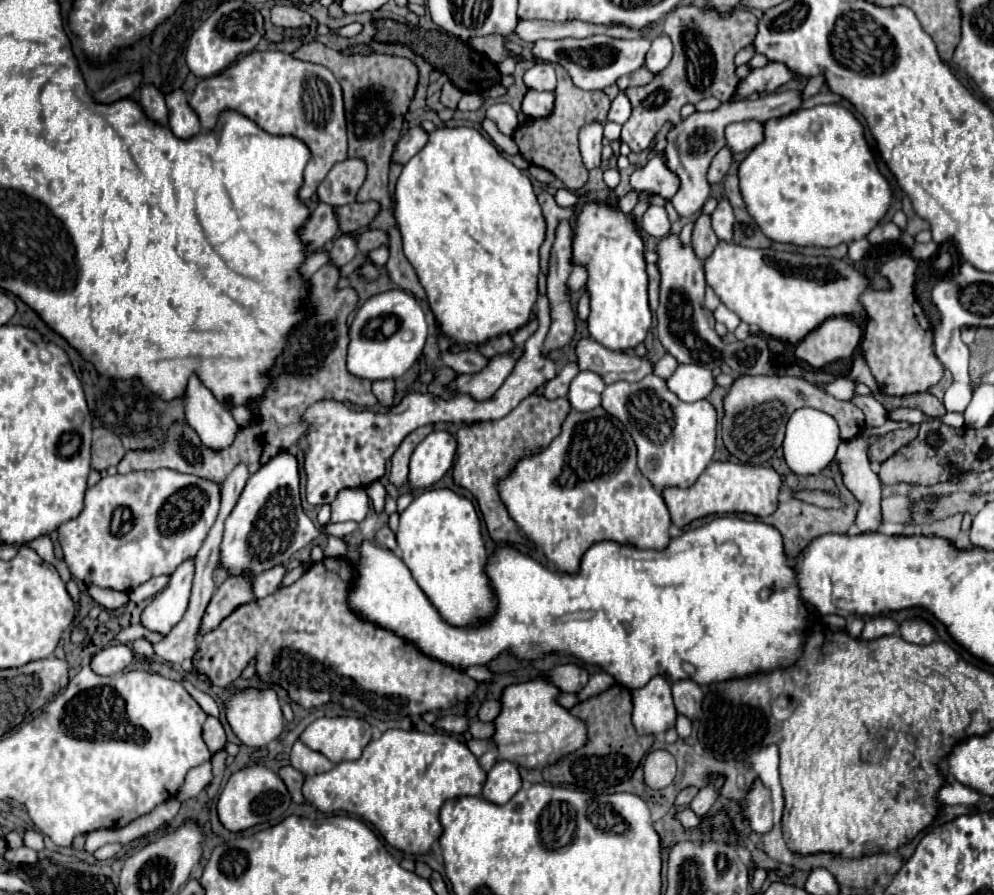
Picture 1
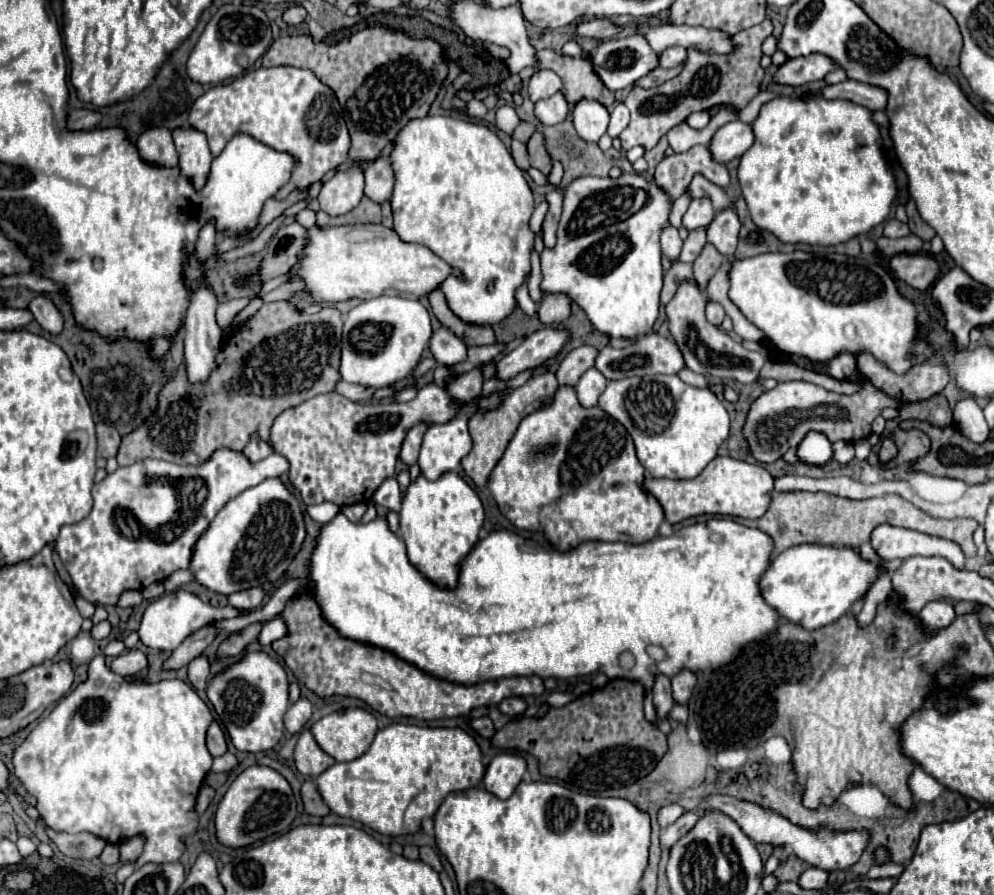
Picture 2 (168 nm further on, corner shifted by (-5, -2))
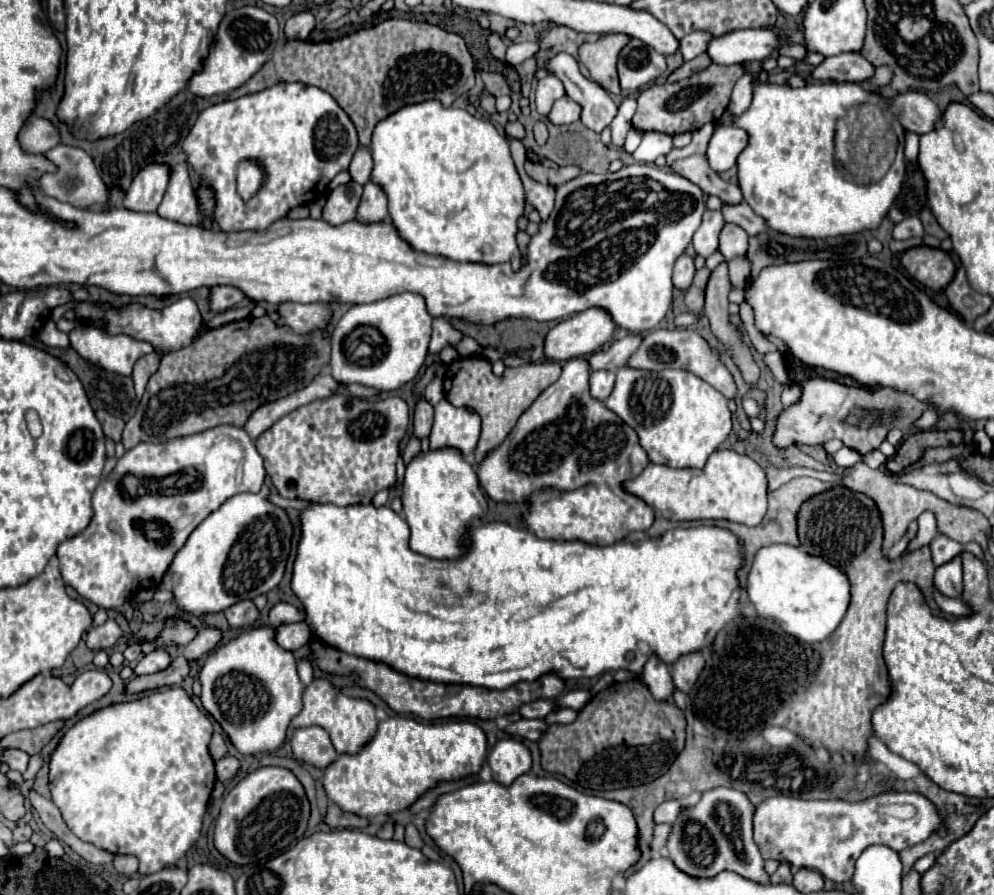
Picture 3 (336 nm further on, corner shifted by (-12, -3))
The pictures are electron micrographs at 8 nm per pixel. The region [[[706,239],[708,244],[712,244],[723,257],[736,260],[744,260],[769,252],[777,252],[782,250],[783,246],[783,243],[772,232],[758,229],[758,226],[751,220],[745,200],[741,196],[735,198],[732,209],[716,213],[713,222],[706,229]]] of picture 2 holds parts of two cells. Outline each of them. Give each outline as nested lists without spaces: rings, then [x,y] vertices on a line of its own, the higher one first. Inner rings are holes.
[[[737,196],[735,198],[733,208],[739,217],[740,224],[742,224],[738,238],[738,248],[736,248],[733,259],[744,260],[782,250],[783,243],[772,232],[758,229],[758,226],[753,223],[743,197]]]
[[[734,208],[716,213],[713,222],[706,229],[708,244],[712,244],[723,257],[733,258],[738,248],[741,226]]]

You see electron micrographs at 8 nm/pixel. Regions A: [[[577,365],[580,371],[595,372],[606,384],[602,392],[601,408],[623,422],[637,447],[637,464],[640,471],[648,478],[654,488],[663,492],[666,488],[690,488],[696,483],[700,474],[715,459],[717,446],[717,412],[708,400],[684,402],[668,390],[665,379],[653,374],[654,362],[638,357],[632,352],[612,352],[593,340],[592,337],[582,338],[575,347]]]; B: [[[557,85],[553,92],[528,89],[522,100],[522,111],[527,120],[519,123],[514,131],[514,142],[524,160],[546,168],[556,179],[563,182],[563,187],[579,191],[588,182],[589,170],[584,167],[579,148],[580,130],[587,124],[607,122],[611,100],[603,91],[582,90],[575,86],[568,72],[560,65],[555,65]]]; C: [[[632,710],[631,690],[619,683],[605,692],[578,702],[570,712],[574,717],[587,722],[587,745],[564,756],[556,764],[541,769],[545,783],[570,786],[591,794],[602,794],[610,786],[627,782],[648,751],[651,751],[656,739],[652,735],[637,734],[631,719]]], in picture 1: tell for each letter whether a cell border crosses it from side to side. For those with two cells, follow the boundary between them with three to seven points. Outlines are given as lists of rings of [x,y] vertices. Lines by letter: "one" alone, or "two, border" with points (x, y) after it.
A: two, border (652, 373), (644, 375), (637, 381), (618, 380), (606, 385)
B: two, border (553, 92), (554, 101), (552, 109), (542, 117), (527, 119)
C: one

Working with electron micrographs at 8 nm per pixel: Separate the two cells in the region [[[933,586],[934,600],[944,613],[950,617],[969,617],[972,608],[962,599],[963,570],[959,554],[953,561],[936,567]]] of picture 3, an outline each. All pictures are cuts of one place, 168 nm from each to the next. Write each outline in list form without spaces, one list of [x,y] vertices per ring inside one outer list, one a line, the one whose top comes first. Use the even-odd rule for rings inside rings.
[[[959,554],[953,558],[953,561],[945,562],[945,565],[936,567],[933,586],[944,597],[962,598],[964,591],[963,570]]]
[[[933,588],[933,594],[938,607],[950,617],[969,617],[969,614],[972,613],[972,608],[969,608],[962,598],[944,597],[936,588]]]

